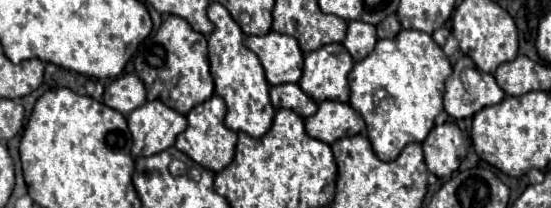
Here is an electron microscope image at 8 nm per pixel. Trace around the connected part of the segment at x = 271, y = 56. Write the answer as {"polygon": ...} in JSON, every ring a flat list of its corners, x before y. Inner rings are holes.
{"polygon":[[269,31,267,35,245,37,245,45,259,57,265,69,265,77,271,85,299,81,303,67,303,53,295,37]]}

